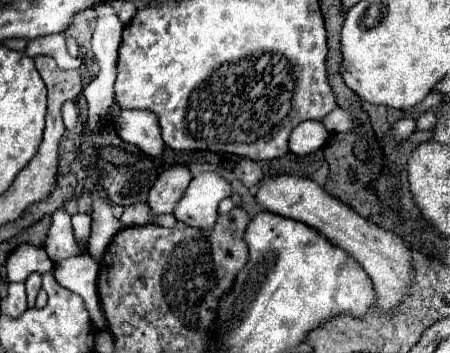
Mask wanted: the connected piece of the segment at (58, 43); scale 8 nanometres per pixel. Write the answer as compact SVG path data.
M47 34L47 36L39 36L39 38L33 38L27 44L27 50L25 50L31 58L39 56L39 54L49 54L57 60L57 66L63 68L63 70L69 70L69 68L79 68L85 64L85 58L73 58L69 56L67 48L65 48L65 36L63 34Z

